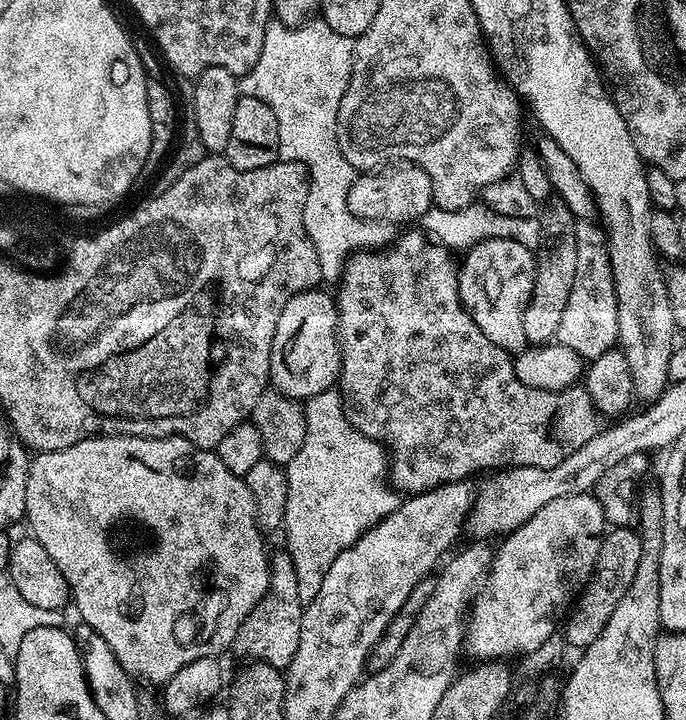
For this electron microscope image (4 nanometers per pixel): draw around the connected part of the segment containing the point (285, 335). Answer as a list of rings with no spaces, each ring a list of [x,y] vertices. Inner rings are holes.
[[[315,287],[294,294],[294,298],[290,298],[282,310],[282,318],[278,318],[278,330],[274,330],[274,346],[270,354],[271,387],[301,402],[308,401],[314,394],[322,394],[340,379],[340,311],[336,309],[335,295],[331,291],[320,291],[319,287]]]

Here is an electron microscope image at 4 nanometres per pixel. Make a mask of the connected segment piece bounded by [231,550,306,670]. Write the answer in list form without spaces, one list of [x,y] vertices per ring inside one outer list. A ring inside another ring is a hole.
[[[280,550],[277,556],[275,553],[270,563],[272,569],[266,594],[237,630],[231,651],[245,656],[245,661],[269,664],[274,668],[287,670],[294,654],[298,654],[298,638],[302,634],[302,618],[306,604],[298,598],[298,574],[294,574],[294,562],[287,551]]]

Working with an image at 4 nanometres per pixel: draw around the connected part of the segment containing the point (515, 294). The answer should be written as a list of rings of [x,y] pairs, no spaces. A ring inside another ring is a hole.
[[[490,238],[468,248],[463,256],[464,261],[461,259],[458,264],[458,275],[460,300],[465,310],[472,313],[474,322],[480,327],[482,334],[490,338],[490,342],[494,342],[494,346],[506,350],[509,354],[524,351],[528,339],[522,330],[522,318],[532,297],[536,277],[536,257],[533,249],[522,246],[519,242],[508,241],[506,238]]]

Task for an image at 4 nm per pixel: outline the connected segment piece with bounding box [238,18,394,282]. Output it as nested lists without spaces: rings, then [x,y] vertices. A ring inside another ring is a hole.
[[[273,18],[266,26],[266,38],[262,42],[262,54],[258,54],[258,62],[254,62],[252,69],[238,80],[241,96],[262,98],[262,102],[266,102],[270,110],[274,110],[274,118],[278,118],[280,156],[285,160],[301,160],[308,168],[304,225],[306,234],[314,242],[320,271],[327,279],[329,276],[332,282],[339,281],[344,275],[344,267],[353,254],[361,250],[383,249],[394,236],[393,225],[381,224],[378,220],[363,220],[353,214],[348,205],[350,186],[356,181],[358,169],[350,166],[350,162],[346,162],[346,154],[342,154],[338,146],[336,123],[342,98],[352,77],[353,59],[353,41],[330,30],[330,26],[323,18],[313,18],[297,28],[286,26]]]

